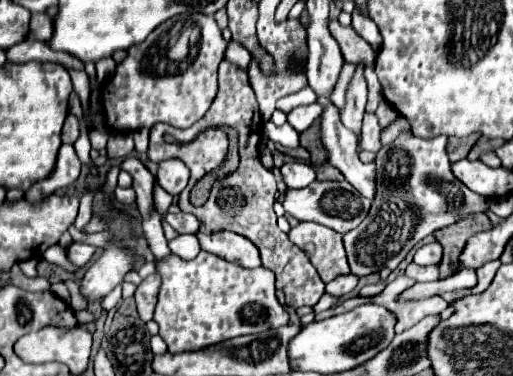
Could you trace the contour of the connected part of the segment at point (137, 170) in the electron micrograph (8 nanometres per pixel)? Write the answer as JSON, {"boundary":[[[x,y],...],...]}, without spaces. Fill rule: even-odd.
{"boundary":[[[126,157],[122,163],[120,163],[120,169],[128,171],[134,179],[134,191],[138,195],[138,211],[142,215],[142,219],[148,219],[150,213],[152,213],[152,207],[154,207],[154,201],[152,201],[152,185],[154,185],[154,175],[146,169],[146,165],[138,159],[138,157]]]}

